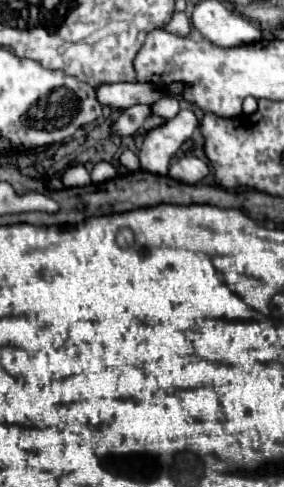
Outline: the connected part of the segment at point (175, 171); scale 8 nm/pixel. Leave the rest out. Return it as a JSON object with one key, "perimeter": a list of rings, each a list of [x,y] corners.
{"perimeter":[[[184,156],[176,162],[172,162],[168,174],[174,180],[180,180],[184,184],[198,184],[208,174],[208,166],[202,160],[198,160],[196,156]]]}

